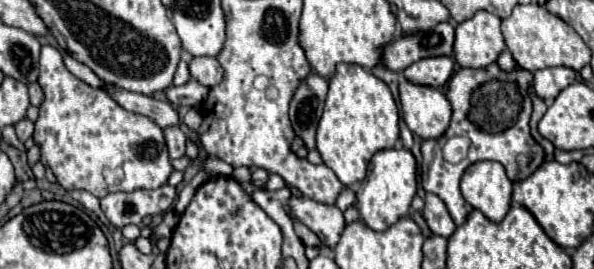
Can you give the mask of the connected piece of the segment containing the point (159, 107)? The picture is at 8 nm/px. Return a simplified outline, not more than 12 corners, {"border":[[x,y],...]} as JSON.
{"border":[[106,85],[126,111],[150,117],[162,129],[180,127],[168,101]]}

